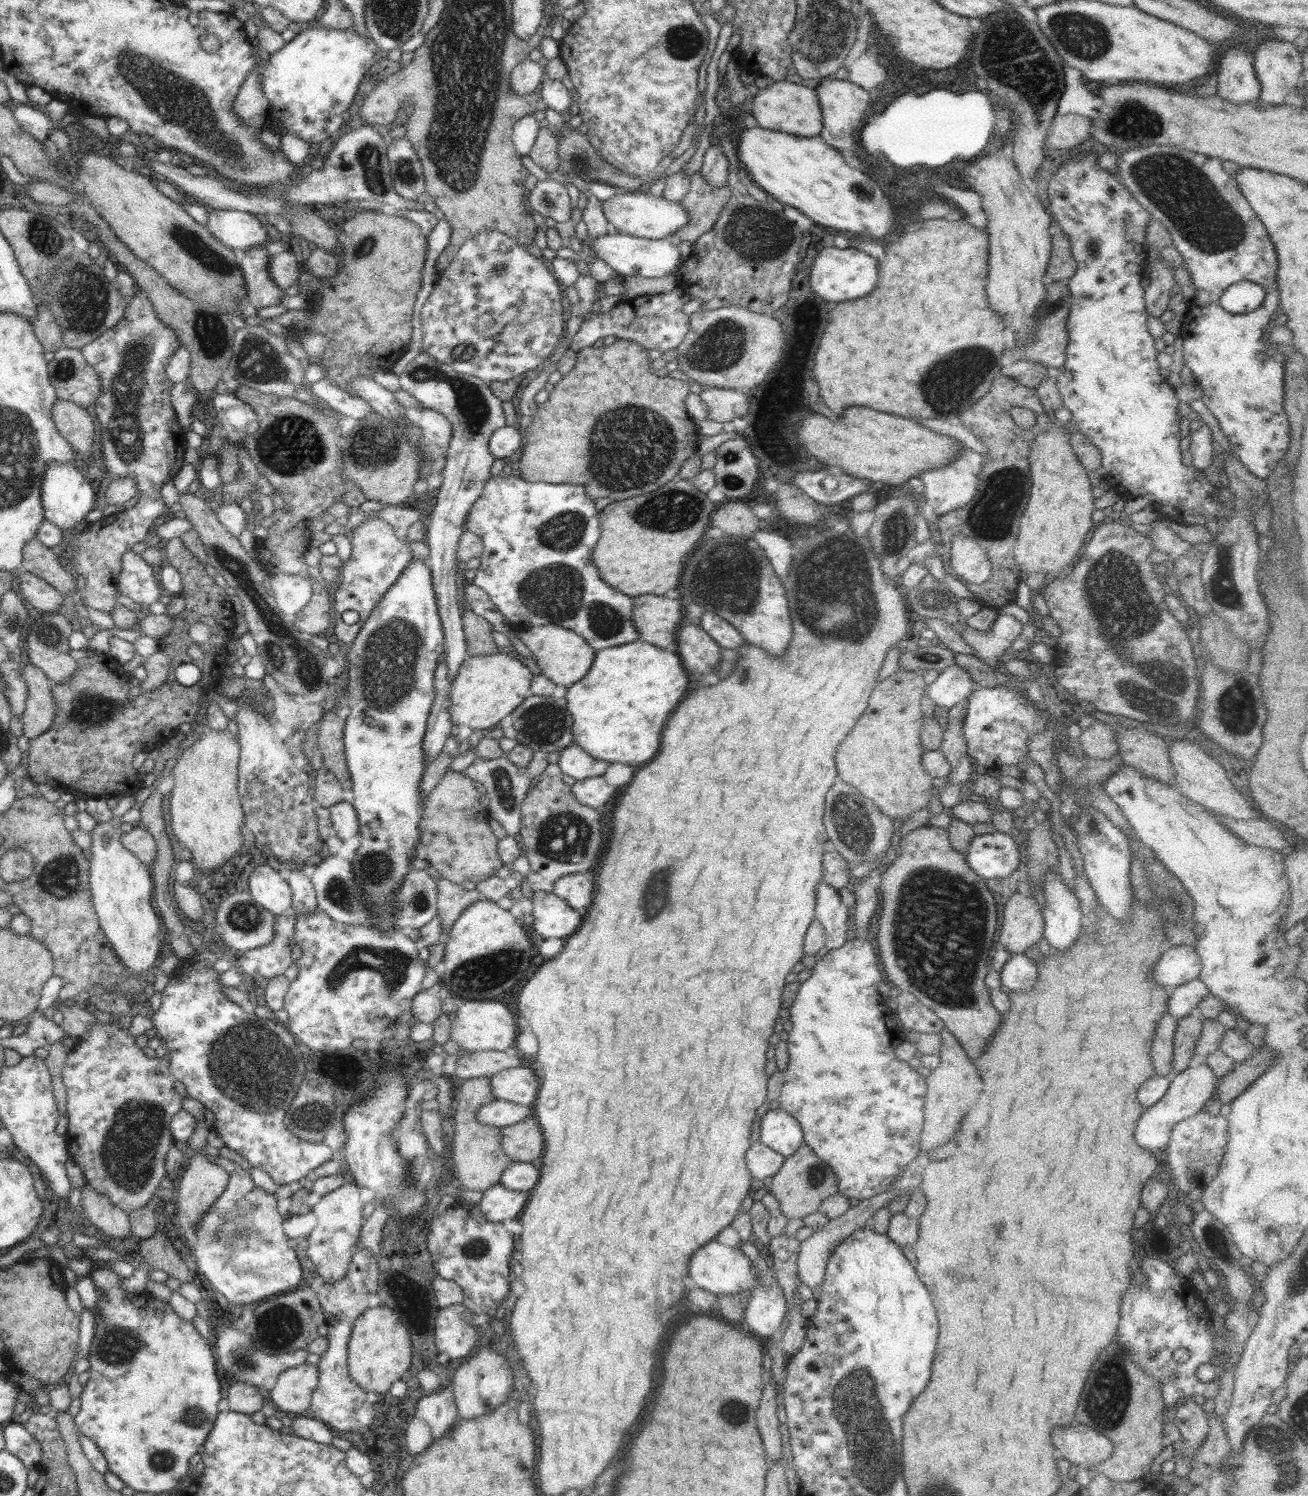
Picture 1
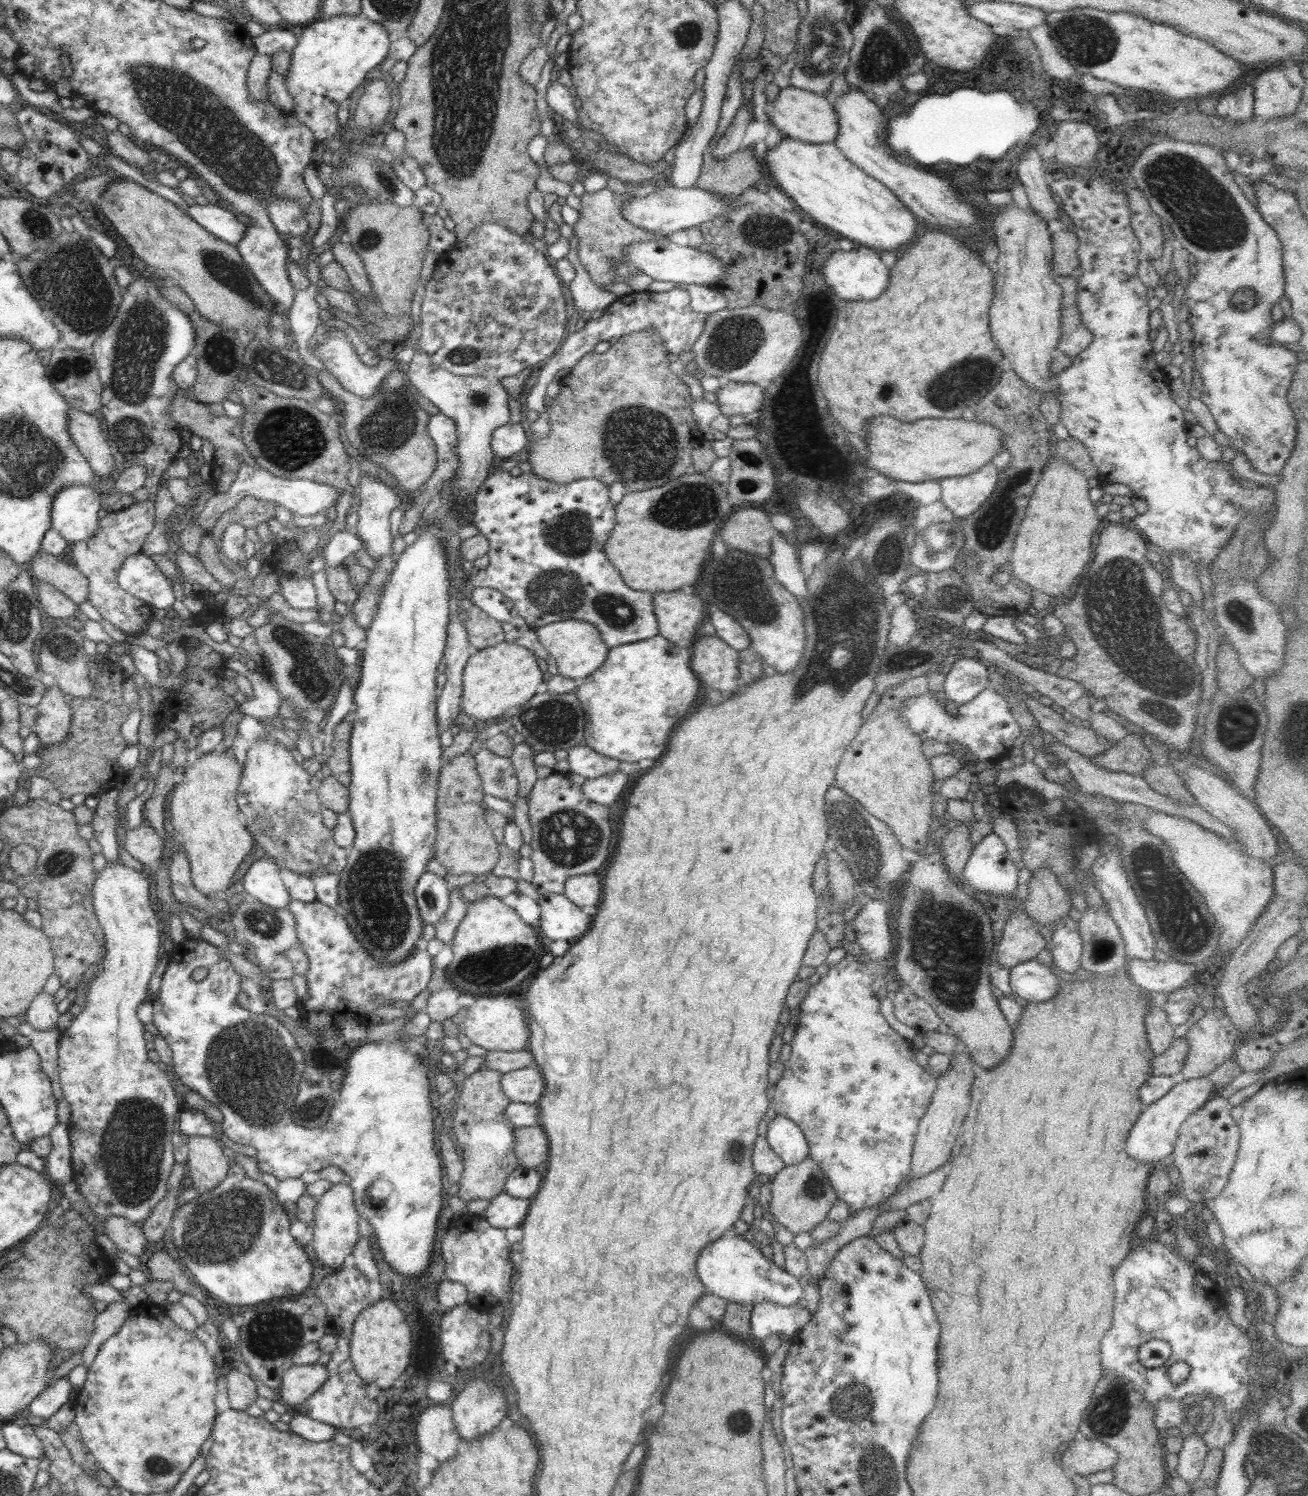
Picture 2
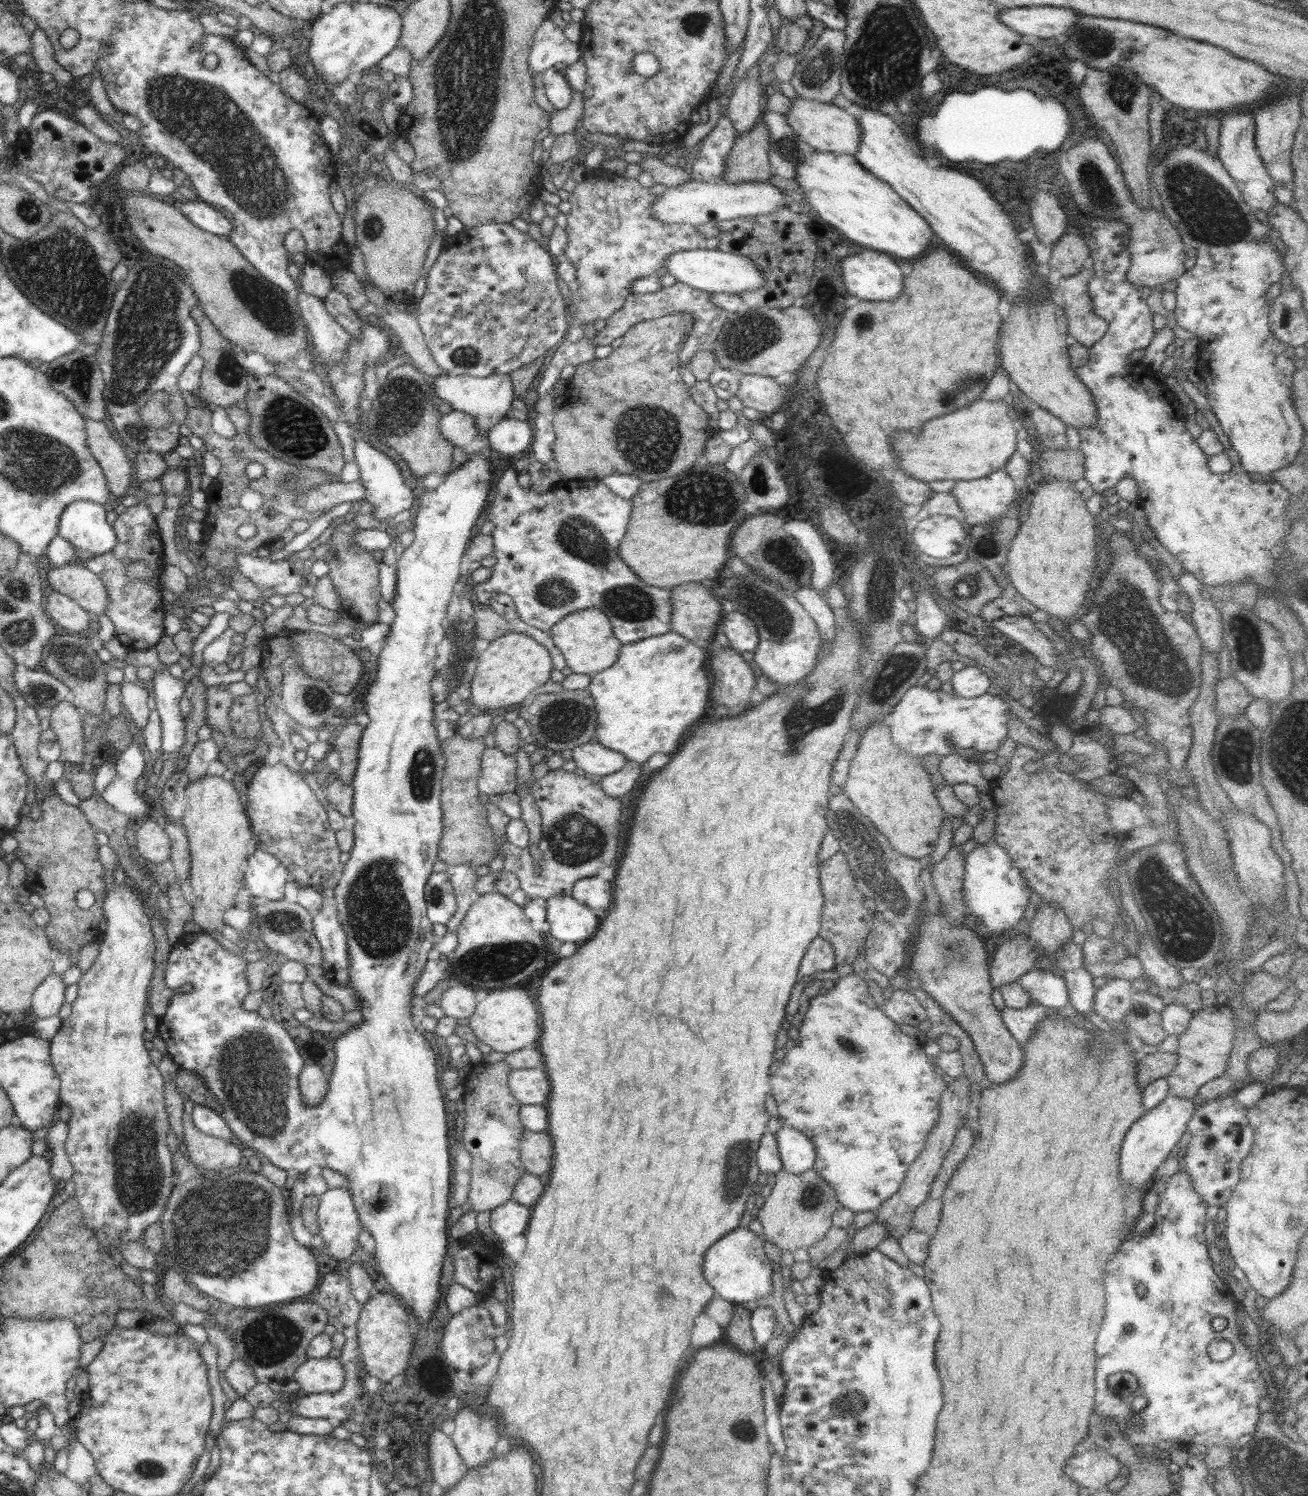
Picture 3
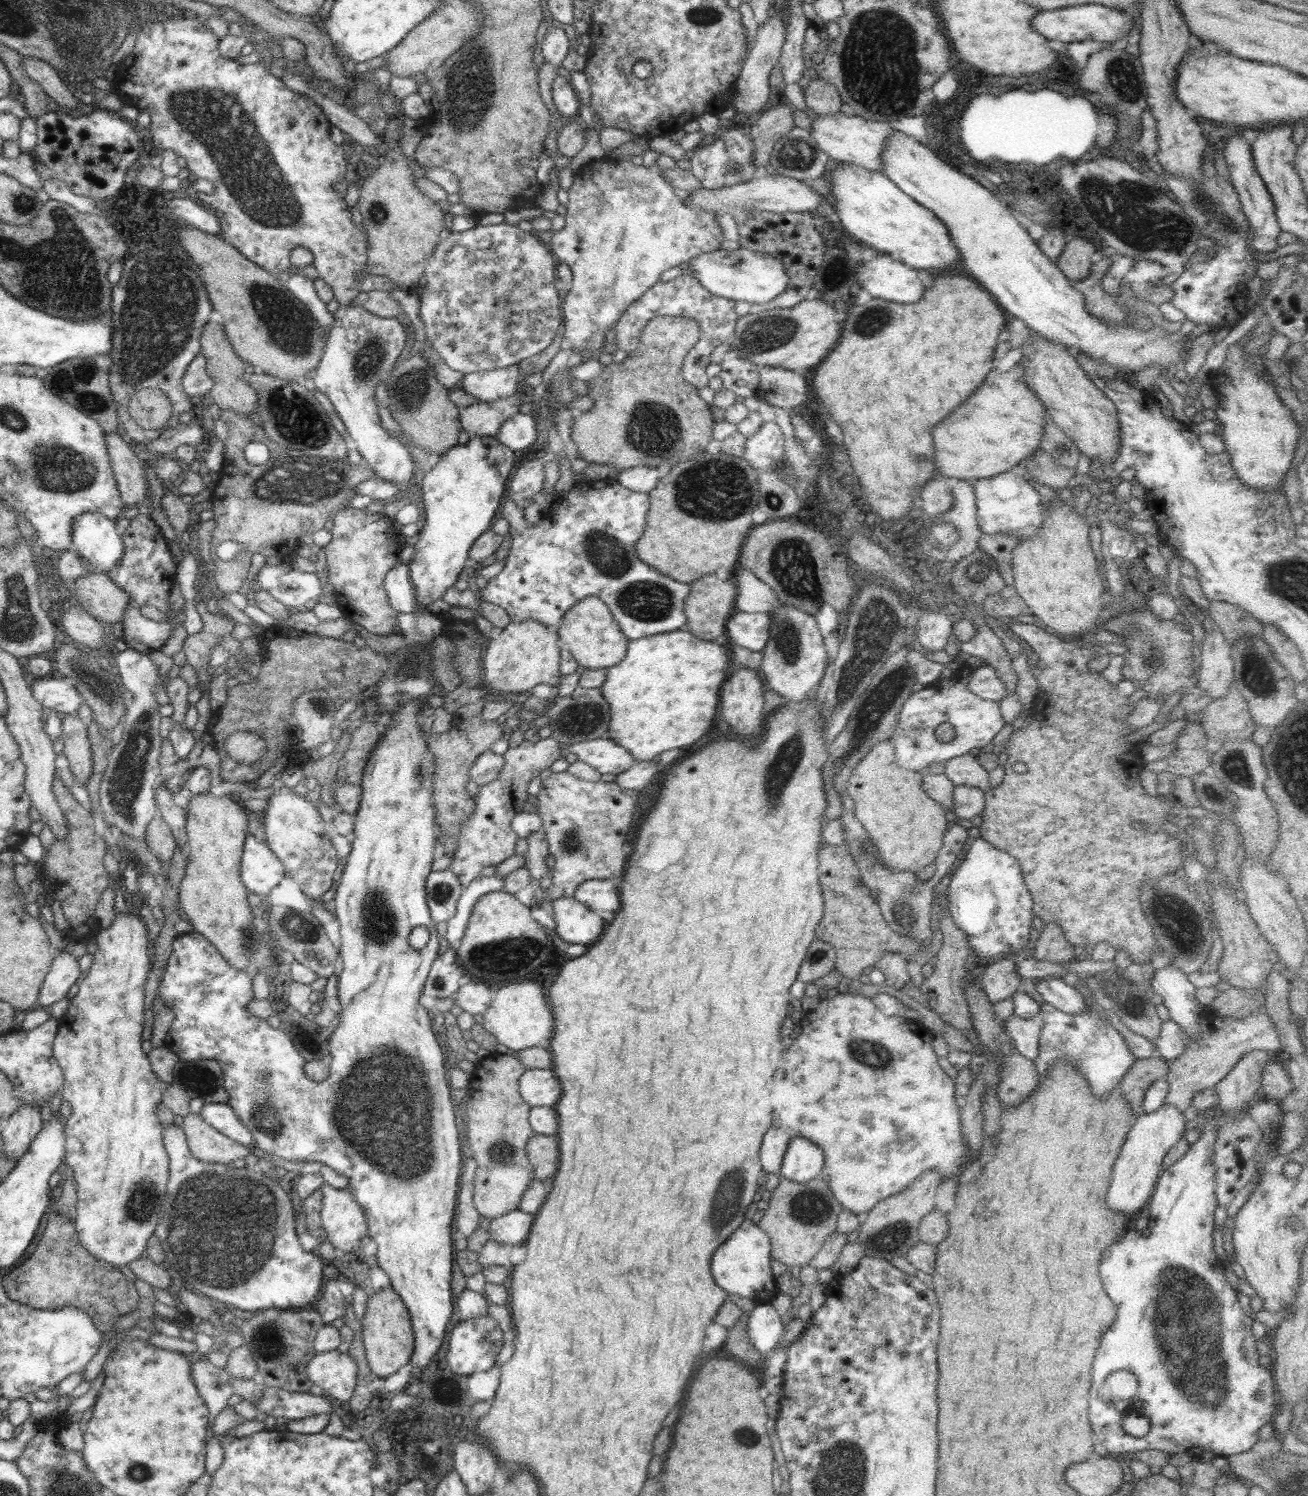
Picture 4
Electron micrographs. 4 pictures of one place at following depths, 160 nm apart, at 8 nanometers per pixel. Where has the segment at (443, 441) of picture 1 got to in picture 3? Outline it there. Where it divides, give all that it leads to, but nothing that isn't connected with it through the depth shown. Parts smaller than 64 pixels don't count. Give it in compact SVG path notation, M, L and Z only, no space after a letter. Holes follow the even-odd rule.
M452 410L440 420L440 433L453 446L461 446L473 458L482 450L489 448L488 433L480 433L476 418L465 412Z

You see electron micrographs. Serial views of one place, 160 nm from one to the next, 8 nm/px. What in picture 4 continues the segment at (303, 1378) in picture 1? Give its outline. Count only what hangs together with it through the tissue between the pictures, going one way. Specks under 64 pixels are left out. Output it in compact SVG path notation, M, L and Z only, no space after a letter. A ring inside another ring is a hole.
M317 1353L306 1367L308 1379L337 1403L347 1406L356 1387L358 1369L350 1354Z

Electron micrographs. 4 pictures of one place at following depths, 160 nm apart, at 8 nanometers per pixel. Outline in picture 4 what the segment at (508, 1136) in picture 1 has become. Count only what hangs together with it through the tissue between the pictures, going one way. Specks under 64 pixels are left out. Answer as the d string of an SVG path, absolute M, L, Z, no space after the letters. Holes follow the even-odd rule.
M534 1134L526 1143L526 1154L536 1180L553 1178L558 1170L559 1150L555 1135Z

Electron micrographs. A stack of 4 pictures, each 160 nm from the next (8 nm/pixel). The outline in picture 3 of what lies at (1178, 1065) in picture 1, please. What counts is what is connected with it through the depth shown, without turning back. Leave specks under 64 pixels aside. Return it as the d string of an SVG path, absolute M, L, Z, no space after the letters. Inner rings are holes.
M1156 1051L1142 1054L1137 1061L1137 1083L1140 1088L1148 1086L1156 1079L1165 1079L1174 1069L1178 1060L1177 1053Z

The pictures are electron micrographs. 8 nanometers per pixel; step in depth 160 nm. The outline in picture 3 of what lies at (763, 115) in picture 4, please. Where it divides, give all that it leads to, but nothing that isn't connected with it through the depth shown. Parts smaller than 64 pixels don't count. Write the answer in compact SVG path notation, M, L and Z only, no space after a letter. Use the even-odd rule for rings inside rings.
M762 120L748 132L738 135L728 154L721 179L730 183L765 182L775 179L769 162L770 131Z

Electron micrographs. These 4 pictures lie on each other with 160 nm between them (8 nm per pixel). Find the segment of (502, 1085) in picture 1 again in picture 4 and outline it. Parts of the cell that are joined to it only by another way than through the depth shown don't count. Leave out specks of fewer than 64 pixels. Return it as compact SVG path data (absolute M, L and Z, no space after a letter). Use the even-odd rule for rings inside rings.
M526 1069L519 1078L519 1093L531 1107L552 1107L562 1090L552 1069Z

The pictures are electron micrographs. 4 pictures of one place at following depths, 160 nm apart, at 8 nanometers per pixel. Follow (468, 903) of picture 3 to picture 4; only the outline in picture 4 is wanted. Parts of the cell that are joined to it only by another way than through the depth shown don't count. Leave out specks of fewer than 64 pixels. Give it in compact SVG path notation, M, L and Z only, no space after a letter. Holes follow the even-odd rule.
M553 736L540 739L538 742L524 740L503 754L505 763L498 780L479 786L480 791L476 797L473 797L475 811L463 822L456 856L448 868L458 877L463 888L481 876L483 868L496 867L515 854L519 836L511 827L512 819L515 814L527 809L525 800L529 795L528 783L530 780L539 776L542 770L550 768L555 760L564 755L565 752L562 748L562 744Z

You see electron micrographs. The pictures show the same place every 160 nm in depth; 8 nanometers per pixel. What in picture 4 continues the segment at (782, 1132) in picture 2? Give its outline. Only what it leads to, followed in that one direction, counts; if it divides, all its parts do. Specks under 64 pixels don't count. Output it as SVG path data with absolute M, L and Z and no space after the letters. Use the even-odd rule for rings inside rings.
M793 1135L783 1156L781 1174L796 1182L820 1178L825 1156L812 1141Z

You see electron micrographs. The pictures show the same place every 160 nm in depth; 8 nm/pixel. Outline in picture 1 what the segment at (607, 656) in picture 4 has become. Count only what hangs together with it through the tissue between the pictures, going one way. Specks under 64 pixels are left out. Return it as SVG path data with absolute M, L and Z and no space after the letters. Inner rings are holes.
M548 624L519 630L520 640L535 658L541 674L558 686L570 686L582 680L594 662L597 653L579 634L563 626Z

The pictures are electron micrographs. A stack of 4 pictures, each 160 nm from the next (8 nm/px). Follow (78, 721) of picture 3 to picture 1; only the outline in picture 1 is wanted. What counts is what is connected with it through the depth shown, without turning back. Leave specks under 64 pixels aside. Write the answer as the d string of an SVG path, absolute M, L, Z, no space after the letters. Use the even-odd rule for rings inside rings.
M28 662L21 668L21 677L28 685L28 700L22 713L23 735L33 739L45 733L54 720L57 708L51 693L55 682L46 673Z

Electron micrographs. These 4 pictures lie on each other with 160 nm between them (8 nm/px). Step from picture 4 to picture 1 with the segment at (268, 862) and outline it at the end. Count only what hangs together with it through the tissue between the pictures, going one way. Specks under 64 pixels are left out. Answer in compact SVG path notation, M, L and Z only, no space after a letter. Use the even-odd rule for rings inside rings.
M264 864L255 868L248 878L253 900L274 916L287 915L292 909L292 891L281 873Z

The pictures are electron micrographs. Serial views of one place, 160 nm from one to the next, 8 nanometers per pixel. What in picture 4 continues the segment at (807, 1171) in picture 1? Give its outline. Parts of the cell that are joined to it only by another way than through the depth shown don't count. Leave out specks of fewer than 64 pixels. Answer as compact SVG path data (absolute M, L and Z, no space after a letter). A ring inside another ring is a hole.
M781 1174L779 1177L780 1182L771 1192L768 1208L757 1225L769 1236L772 1257L789 1269L803 1267L809 1264L824 1241L836 1230L838 1215L844 1208L822 1178L796 1182Z

